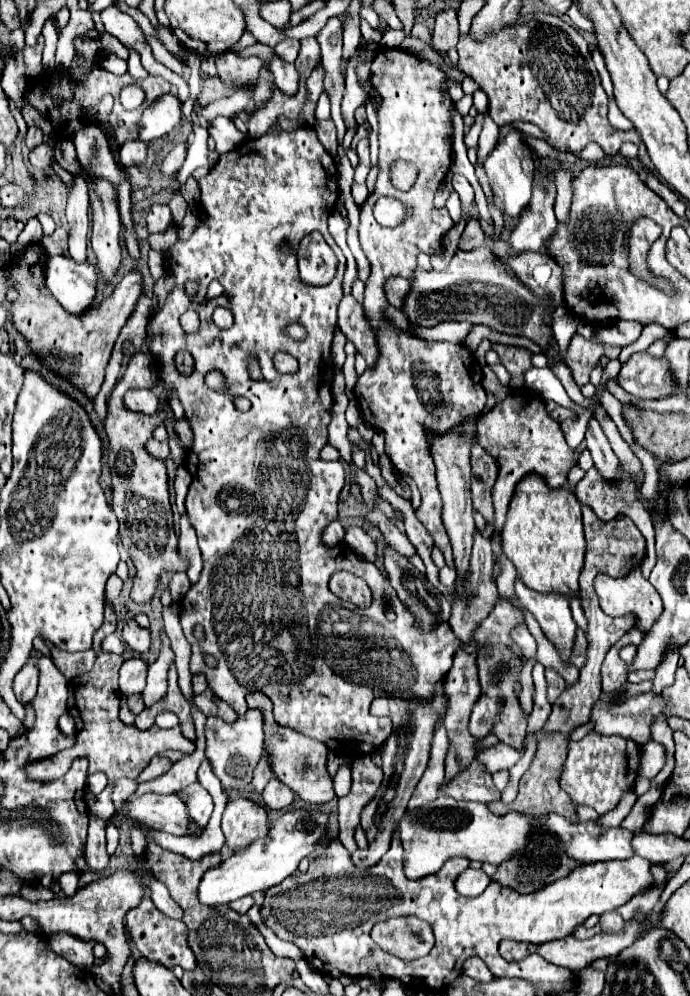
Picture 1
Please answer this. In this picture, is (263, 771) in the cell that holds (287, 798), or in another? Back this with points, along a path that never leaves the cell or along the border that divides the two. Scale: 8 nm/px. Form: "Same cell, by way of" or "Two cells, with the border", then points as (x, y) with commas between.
Two cells, with the border (260, 795), (262, 791), (265, 789), (265, 786), (269, 783), (269, 780), (271, 780), (271, 778), (275, 776)

